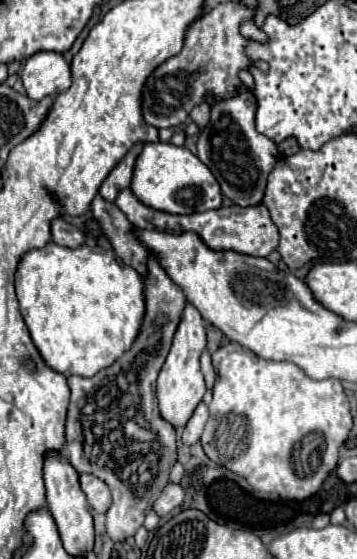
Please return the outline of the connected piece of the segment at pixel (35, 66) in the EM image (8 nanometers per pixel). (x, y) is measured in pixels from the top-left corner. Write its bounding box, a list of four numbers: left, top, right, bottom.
[22,51,72,101]

